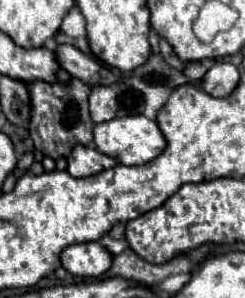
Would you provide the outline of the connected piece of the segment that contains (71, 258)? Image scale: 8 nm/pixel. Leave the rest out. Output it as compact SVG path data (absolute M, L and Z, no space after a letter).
M98 242L72 244L60 254L62 266L74 276L100 276L112 264L112 254Z

